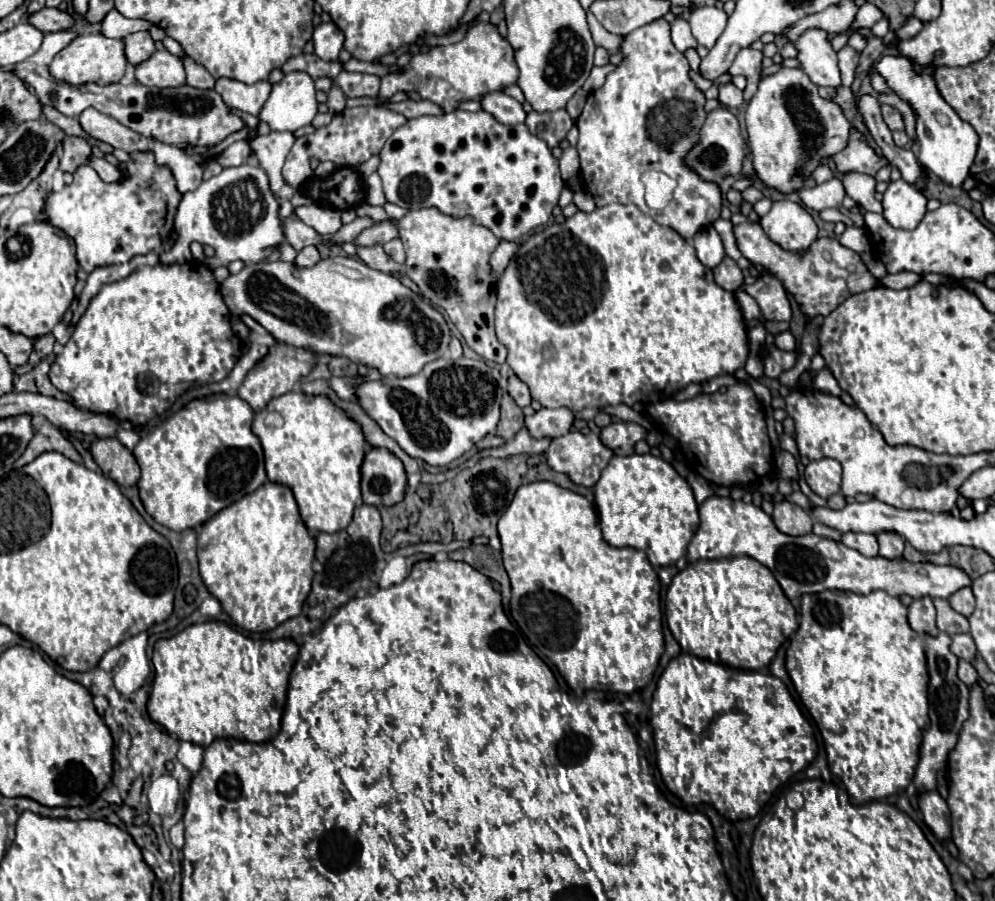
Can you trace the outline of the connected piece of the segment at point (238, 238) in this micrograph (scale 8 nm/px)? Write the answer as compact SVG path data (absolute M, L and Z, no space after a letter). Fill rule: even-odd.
M247 162L235 168L223 168L221 174L203 180L197 190L183 194L175 214L175 230L179 232L179 240L169 252L163 252L159 260L163 264L189 262L189 244L197 240L199 244L209 244L215 248L217 266L227 266L233 260L257 264L269 258L273 250L285 240L277 210L279 202L271 194L267 174L259 166Z

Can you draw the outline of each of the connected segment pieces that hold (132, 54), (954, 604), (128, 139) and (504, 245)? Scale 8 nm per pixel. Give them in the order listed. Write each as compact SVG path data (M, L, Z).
M149 32L129 34L123 38L123 42L125 42L125 56L127 56L129 64L133 64L133 66L145 62L155 52L155 44L153 44Z
M963 588L961 592L955 592L953 596L949 596L949 602L951 602L951 608L963 614L965 618L969 618L975 610L975 598L973 598L971 588Z
M87 108L81 114L79 122L91 136L111 144L113 148L125 150L129 154L131 152L149 152L149 140L143 134L133 132L131 128L125 128L123 124L119 124L111 116L97 112L95 108Z
M503 240L503 242L497 246L497 250L493 252L493 256L491 256L491 260L489 260L495 276L501 276L501 274L503 274L503 270L507 268L507 264L509 264L509 260L513 258L515 252L517 252L517 244L515 244L515 242L505 242L505 240Z

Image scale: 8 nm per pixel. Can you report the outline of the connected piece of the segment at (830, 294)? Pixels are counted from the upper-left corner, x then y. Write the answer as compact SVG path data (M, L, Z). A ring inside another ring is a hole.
M745 222L733 228L737 248L739 252L753 264L765 266L771 274L775 274L787 292L795 296L795 300L801 304L801 310L813 318L817 314L827 316L837 304L841 304L845 298L857 292L865 292L869 288L877 286L877 278L869 274L865 264L861 262L859 254L843 248L837 238L817 238L809 252L805 256L793 256L793 252L785 252L773 244L763 228L757 222Z

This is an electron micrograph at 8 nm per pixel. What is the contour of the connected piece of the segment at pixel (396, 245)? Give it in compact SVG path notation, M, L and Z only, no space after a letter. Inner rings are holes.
M399 238L387 242L383 248L385 248L385 252L387 252L395 262L399 262L399 264L405 262L405 250L403 250L403 244L401 244Z

